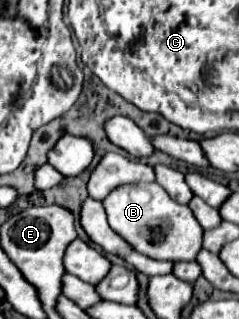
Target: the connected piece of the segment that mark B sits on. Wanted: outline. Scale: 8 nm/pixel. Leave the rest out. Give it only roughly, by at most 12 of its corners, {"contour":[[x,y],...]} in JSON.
{"contour":[[157,184],[101,202],[135,252],[191,262],[203,228]]}

